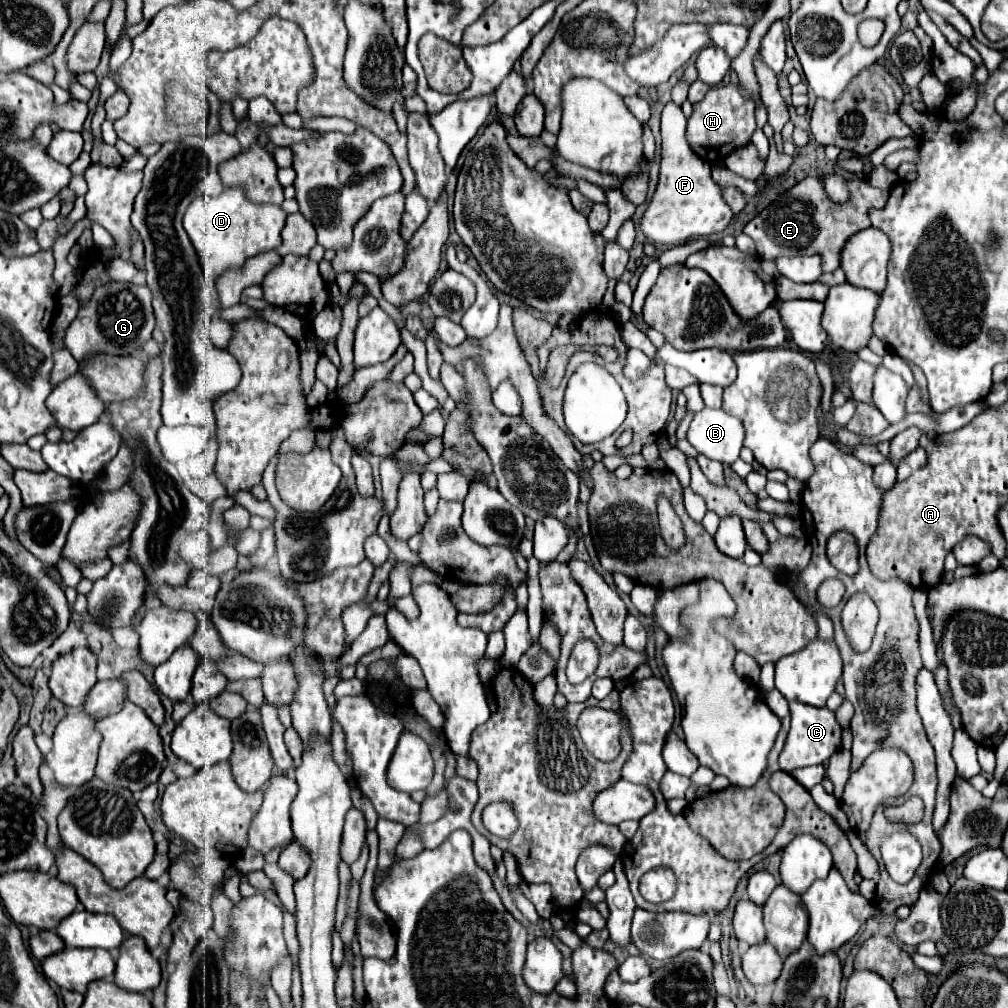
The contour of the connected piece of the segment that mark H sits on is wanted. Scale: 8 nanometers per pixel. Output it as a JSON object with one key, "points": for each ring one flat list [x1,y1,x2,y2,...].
{"points":[[728,84,728,86,716,86,708,90,706,98,694,104,686,134,688,134,688,144,696,154,700,154,704,160,714,160,720,156,720,150,726,144,730,144,730,152,734,148,748,144,754,130,756,130,754,102,748,96,744,96,738,86]]}

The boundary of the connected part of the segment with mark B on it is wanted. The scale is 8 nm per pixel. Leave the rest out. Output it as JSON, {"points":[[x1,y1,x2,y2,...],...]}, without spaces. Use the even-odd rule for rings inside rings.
{"points":[[704,408,694,414,686,438,698,454,722,464,732,464,740,454,744,428,738,418,724,410]]}

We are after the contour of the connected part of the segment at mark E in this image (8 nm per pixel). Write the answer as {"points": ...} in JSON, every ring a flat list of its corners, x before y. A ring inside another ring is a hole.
{"points":[[808,176,788,192,778,196,754,220,750,220,744,226,744,234,748,234,756,242,760,258,770,260,780,254,788,256,816,254,822,258,822,270,832,272,840,268,840,250,844,242,852,234,870,226,868,210,884,208,888,202,888,190,874,188,862,178,848,180,848,190,850,190,850,202,836,204,826,196,824,186,820,186,820,180,816,176]]}

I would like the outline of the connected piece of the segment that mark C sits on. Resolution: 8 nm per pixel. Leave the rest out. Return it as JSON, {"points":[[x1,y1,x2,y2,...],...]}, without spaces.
{"points":[[792,702,790,712,792,712,792,728,788,732,786,746,778,758,780,770,792,772,796,768,804,768,804,766,812,766,812,764,824,764,834,752,840,750,842,728,836,722,834,712,830,712,828,708,814,708,814,706,800,704,800,702]]}

